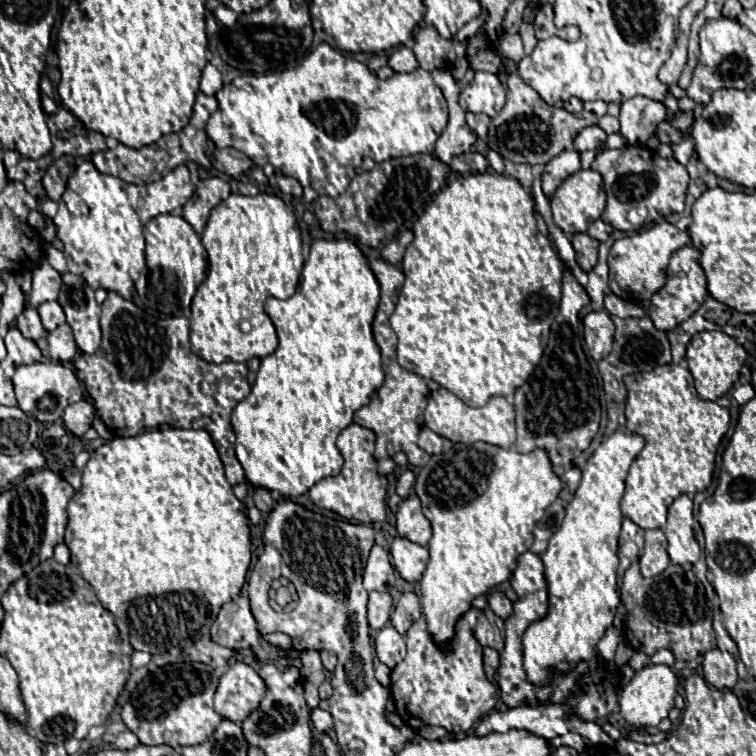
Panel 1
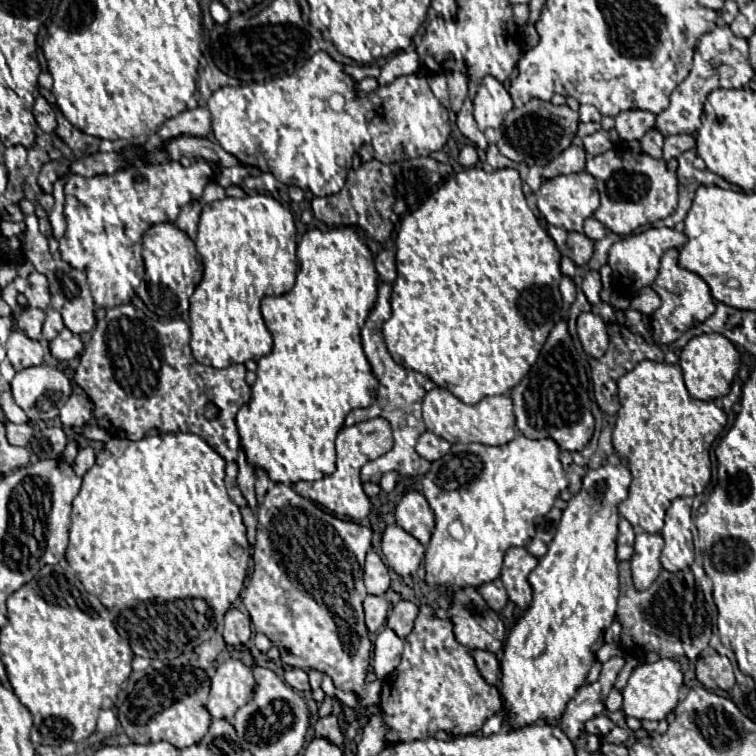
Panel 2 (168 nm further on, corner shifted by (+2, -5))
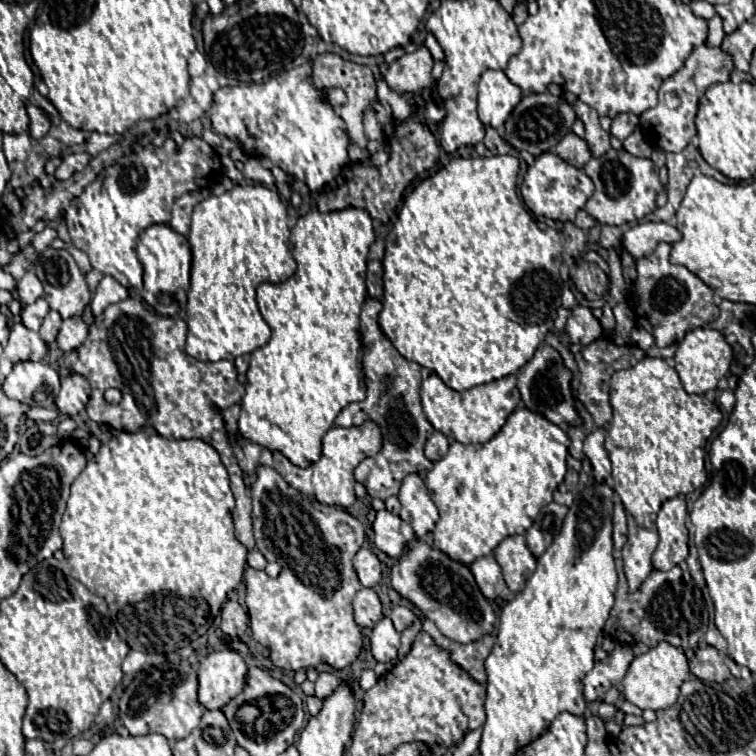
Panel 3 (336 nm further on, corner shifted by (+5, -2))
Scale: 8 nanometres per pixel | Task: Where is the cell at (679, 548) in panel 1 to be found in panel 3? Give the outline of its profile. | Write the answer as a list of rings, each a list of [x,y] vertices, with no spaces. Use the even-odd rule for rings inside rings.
[[[684,496],[666,500],[658,512],[656,526],[660,542],[652,554],[652,566],[656,570],[670,570],[688,556],[688,530],[686,530],[686,502]]]

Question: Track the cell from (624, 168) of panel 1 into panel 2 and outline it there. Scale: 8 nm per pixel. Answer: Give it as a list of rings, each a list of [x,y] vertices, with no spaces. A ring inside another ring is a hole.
[[[611,149],[607,153],[587,157],[587,173],[597,179],[601,207],[595,217],[617,235],[631,235],[643,225],[653,225],[677,209],[679,181],[677,173],[667,169],[665,159],[653,159],[647,153],[633,153],[631,149]]]

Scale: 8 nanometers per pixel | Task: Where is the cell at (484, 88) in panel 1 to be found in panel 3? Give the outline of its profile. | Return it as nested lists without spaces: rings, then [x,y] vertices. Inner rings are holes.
[[[486,70],[478,84],[478,116],[484,124],[502,128],[520,98],[522,90],[502,70]]]

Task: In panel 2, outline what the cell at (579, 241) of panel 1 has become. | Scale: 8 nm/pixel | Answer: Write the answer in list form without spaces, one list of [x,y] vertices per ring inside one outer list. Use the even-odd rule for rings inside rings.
[[[575,231],[569,233],[569,239],[567,239],[567,243],[565,243],[569,257],[571,257],[575,265],[579,267],[587,265],[589,259],[593,257],[593,245],[595,245],[595,243],[593,243],[587,235],[575,233]]]

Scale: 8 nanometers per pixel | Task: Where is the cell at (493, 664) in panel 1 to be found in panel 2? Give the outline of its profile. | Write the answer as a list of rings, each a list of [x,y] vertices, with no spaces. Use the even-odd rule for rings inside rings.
[[[475,649],[473,651],[473,659],[475,659],[477,669],[483,675],[483,679],[489,685],[495,685],[497,679],[499,679],[499,661],[497,661],[497,655],[495,653],[489,653],[489,651]]]

